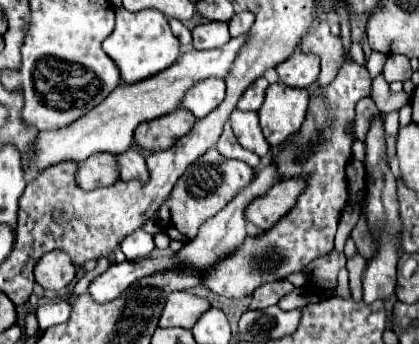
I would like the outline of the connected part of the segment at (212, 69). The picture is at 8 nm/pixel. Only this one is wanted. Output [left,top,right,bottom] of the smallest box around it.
[30,35,246,171]

